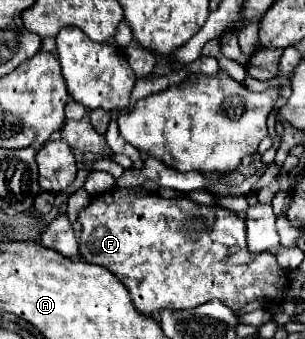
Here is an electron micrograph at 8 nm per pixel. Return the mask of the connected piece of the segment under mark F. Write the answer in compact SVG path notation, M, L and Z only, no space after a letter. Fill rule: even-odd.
M113 187L105 193L93 195L77 221L83 225L79 237L81 259L101 265L117 275L131 293L135 309L143 315L153 315L153 311L161 309L193 309L211 299L223 301L223 305L237 313L251 301L261 301L265 307L273 307L285 299L287 273L279 269L275 255L267 251L247 251L245 221L229 209L199 205L187 197L163 199L135 187Z

